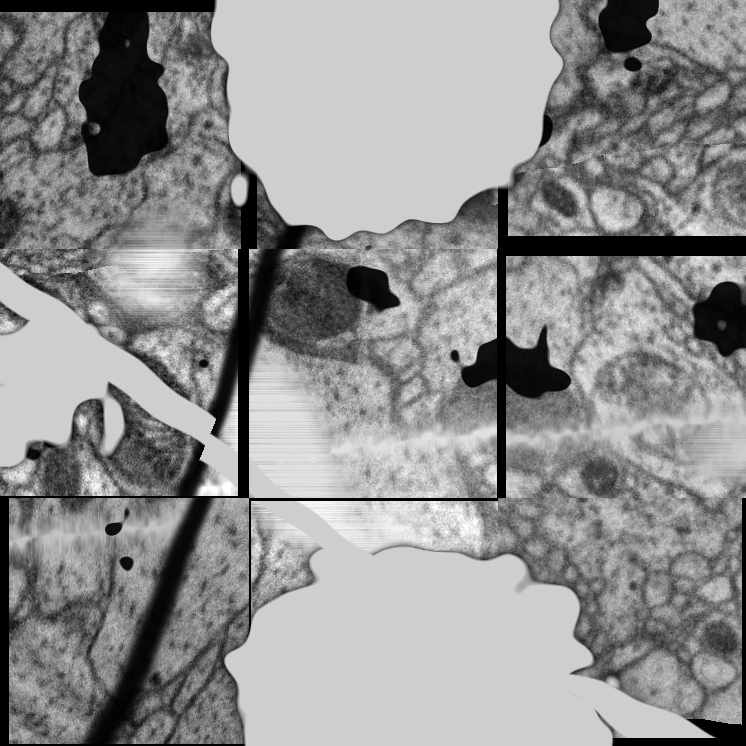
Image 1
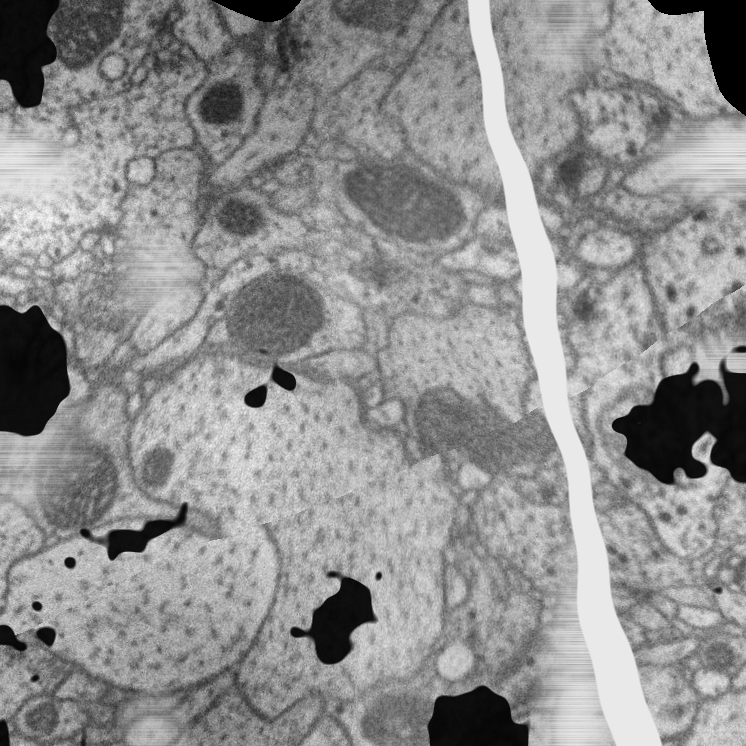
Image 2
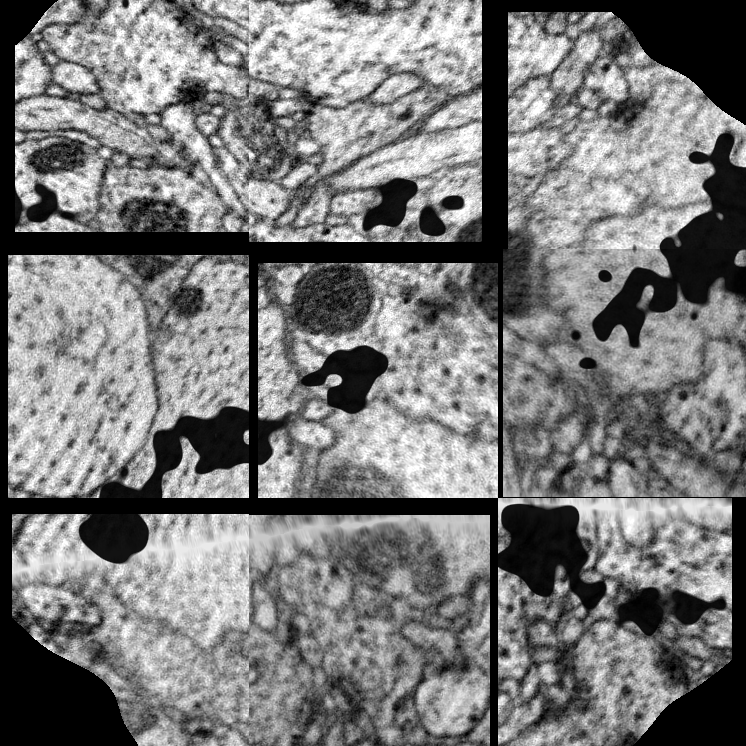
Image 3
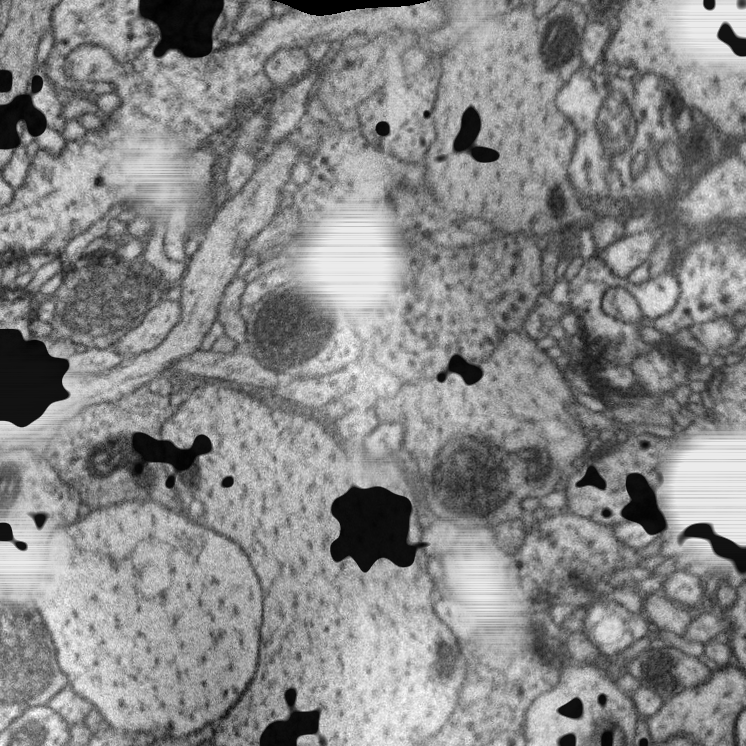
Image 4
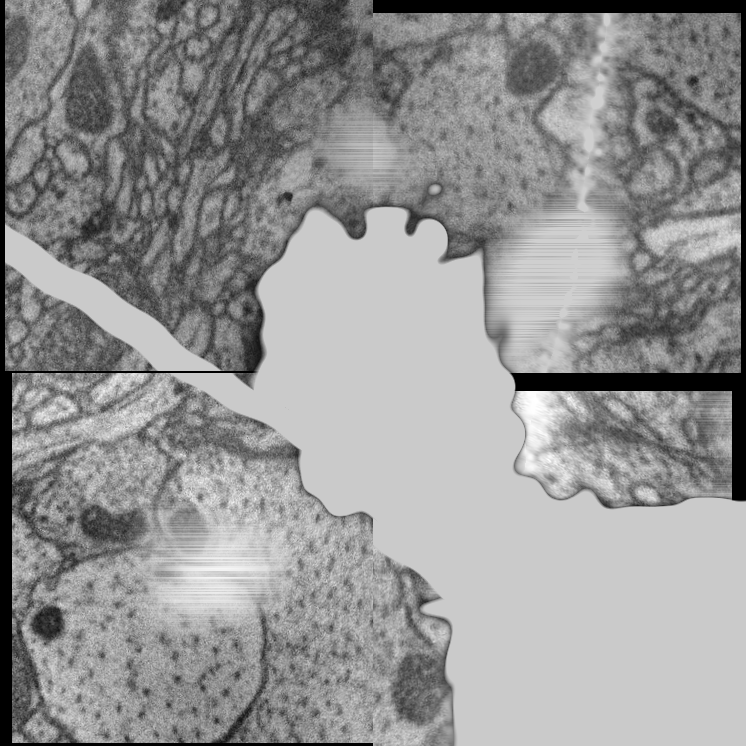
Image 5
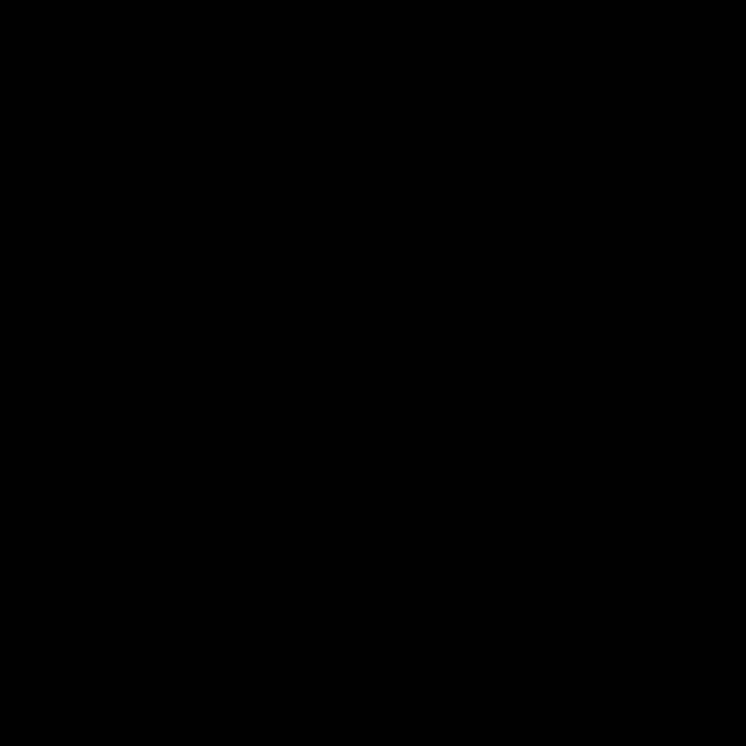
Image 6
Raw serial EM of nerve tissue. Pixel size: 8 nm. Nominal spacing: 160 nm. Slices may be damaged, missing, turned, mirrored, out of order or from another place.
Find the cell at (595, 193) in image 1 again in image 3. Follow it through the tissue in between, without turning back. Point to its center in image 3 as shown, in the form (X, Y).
(629, 490)

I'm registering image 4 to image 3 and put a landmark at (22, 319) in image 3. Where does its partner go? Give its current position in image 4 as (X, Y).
(106, 605)

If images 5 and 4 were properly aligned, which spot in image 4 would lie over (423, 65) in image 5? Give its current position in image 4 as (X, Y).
(452, 57)

